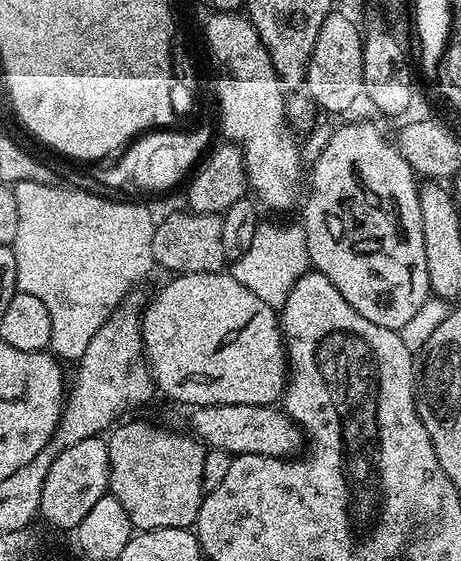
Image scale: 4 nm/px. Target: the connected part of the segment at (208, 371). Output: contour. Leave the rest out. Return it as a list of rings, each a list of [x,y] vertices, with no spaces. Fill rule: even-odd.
[[[231,272],[219,273],[182,273],[173,276],[156,293],[156,298],[143,310],[140,333],[144,336],[144,355],[146,364],[152,371],[152,379],[157,390],[160,389],[172,401],[181,401],[187,407],[202,405],[271,405],[275,406],[283,398],[288,379],[288,359],[284,352],[284,335],[280,331],[280,319],[273,306],[262,303],[254,291],[242,287]]]

